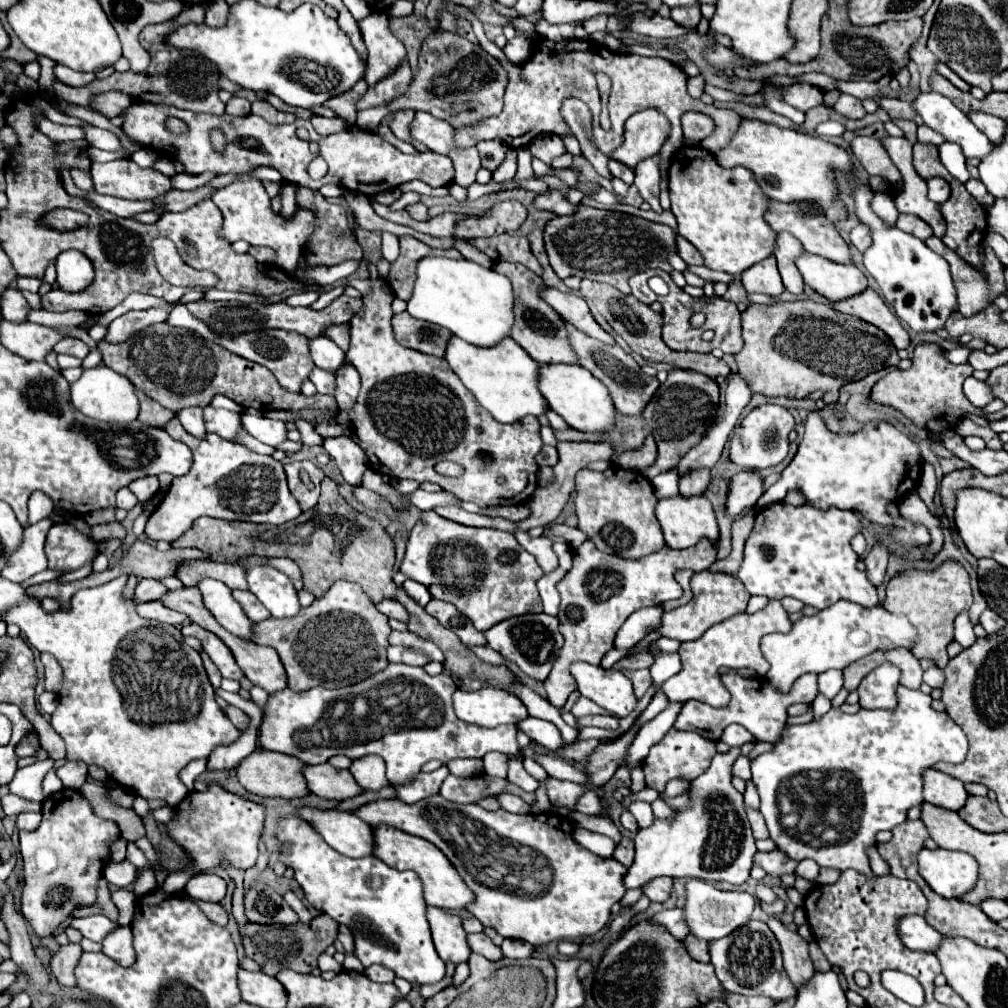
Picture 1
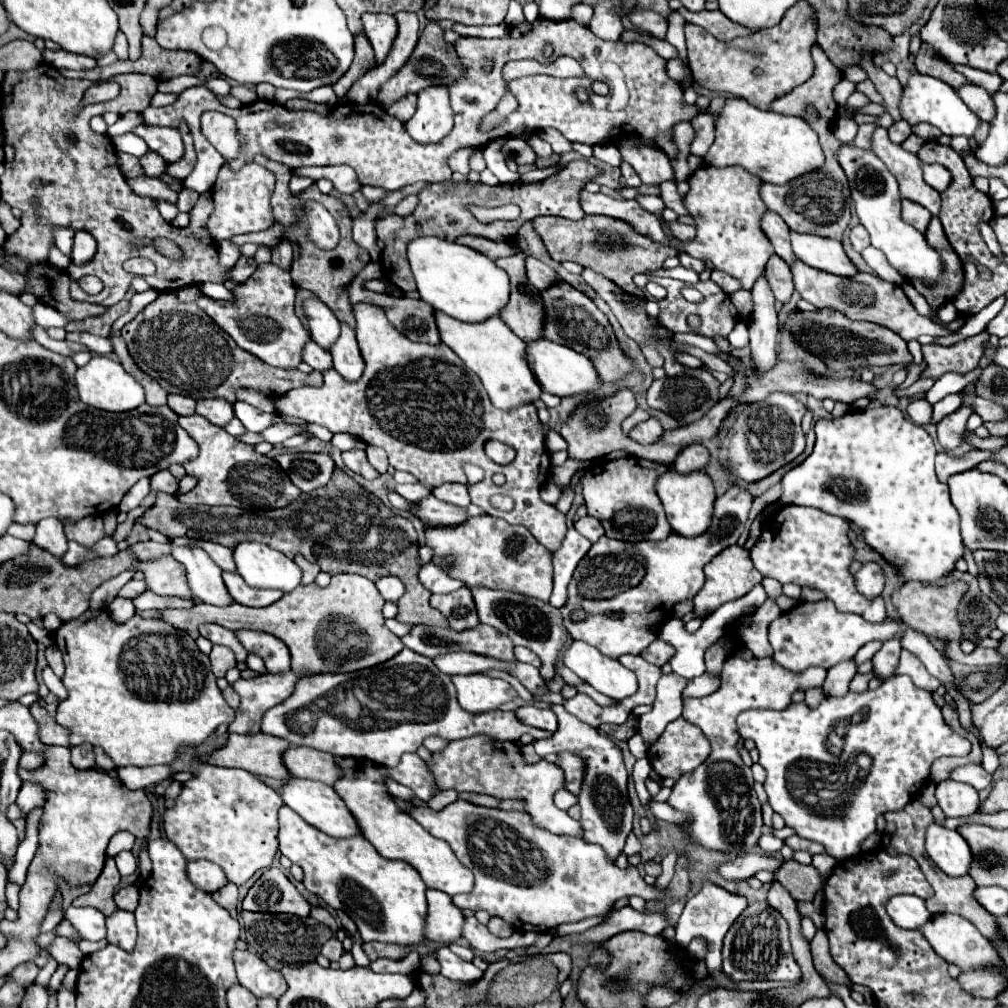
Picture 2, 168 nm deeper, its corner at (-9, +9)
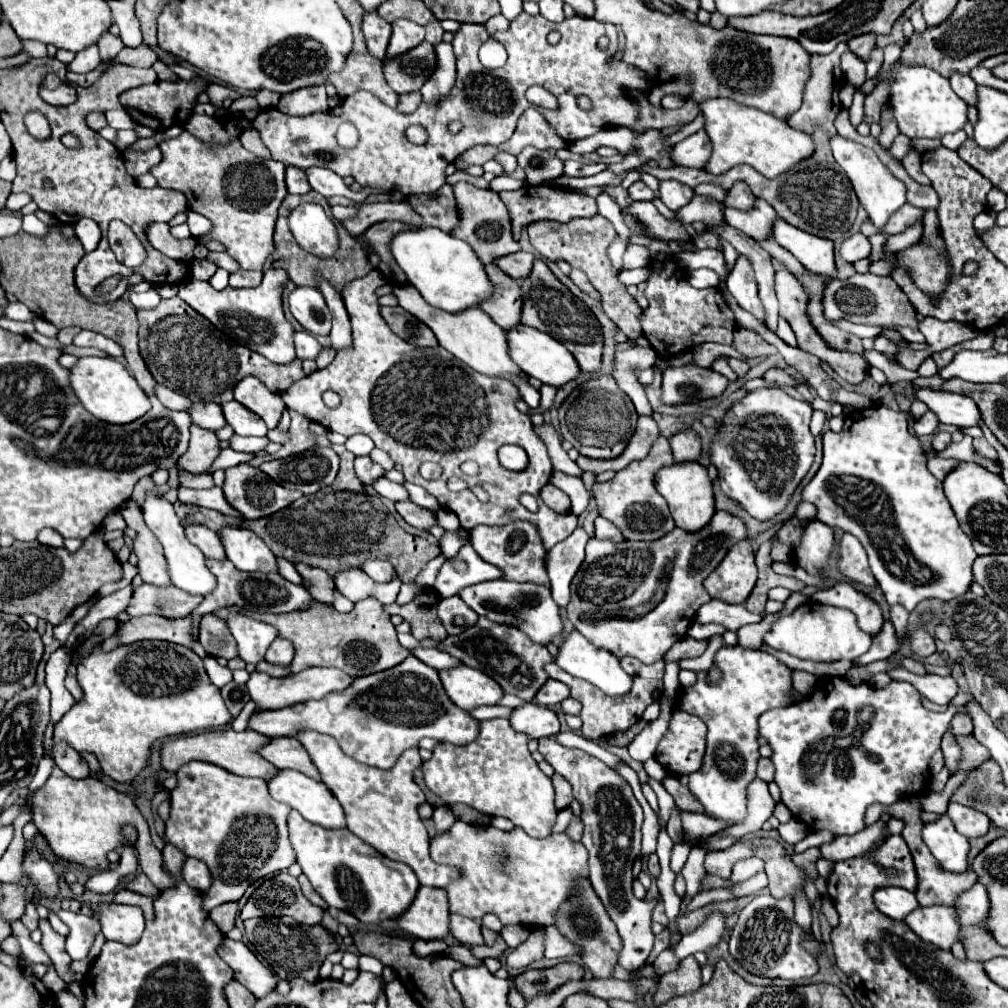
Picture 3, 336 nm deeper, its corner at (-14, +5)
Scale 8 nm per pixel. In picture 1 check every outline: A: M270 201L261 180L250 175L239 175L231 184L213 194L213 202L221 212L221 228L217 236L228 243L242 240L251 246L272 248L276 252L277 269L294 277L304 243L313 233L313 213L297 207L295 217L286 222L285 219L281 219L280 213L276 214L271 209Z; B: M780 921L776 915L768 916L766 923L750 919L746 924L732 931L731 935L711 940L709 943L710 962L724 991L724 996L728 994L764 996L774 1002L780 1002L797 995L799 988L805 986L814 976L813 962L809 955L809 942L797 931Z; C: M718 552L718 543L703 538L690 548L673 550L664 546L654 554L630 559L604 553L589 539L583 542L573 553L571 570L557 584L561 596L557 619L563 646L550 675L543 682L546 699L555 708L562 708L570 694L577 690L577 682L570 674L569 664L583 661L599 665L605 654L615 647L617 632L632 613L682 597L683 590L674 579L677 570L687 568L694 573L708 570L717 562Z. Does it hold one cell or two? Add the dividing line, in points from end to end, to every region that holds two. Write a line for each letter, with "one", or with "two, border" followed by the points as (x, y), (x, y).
A: one
B: two, border (766, 923), (778, 943), (783, 970), (797, 990)
C: one

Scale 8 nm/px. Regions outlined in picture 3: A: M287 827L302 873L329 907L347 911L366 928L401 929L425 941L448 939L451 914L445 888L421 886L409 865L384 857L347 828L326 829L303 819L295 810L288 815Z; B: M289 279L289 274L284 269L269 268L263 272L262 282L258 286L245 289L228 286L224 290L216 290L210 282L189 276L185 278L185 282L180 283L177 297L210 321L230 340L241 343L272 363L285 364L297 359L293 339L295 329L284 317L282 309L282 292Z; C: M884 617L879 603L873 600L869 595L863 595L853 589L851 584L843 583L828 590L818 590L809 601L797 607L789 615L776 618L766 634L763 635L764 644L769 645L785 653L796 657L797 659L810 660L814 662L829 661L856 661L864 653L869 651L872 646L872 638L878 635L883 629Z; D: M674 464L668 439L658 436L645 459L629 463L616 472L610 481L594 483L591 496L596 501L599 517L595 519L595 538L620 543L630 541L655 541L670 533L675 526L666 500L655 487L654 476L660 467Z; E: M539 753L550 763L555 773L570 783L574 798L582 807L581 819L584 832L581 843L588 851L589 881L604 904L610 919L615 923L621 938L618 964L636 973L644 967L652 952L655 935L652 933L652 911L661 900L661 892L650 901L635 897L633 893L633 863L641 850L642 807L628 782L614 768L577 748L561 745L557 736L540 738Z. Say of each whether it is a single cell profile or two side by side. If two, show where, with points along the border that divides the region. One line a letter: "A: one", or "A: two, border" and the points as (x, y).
A: two, border (421, 886), (400, 914), (386, 918), (378, 927)
B: one
C: two, border (810, 599), (847, 609), (854, 616), (857, 624), (867, 634), (872, 636)
D: two, border (599, 516), (607, 518), (625, 539)
E: one

